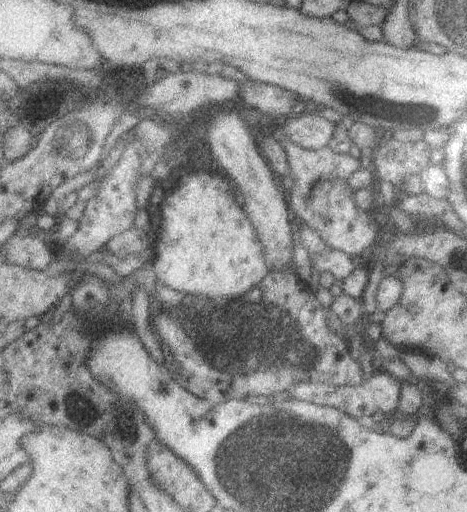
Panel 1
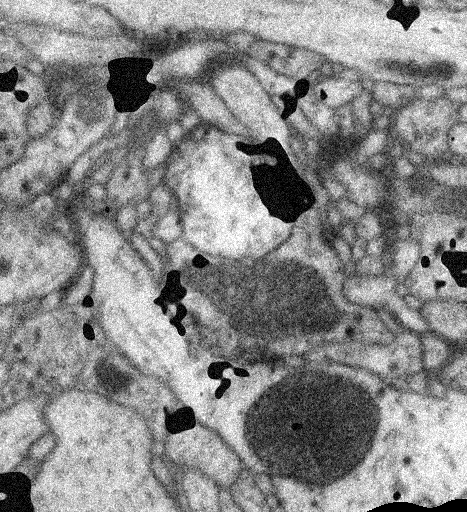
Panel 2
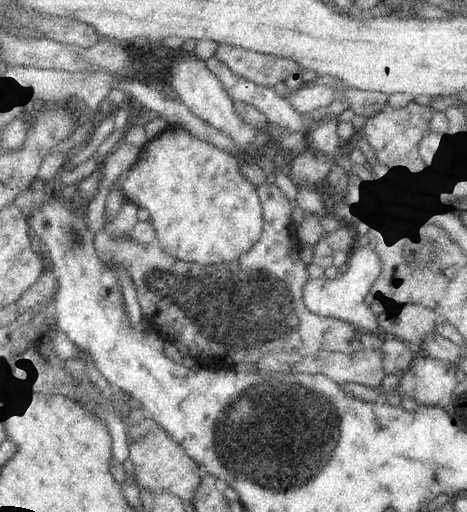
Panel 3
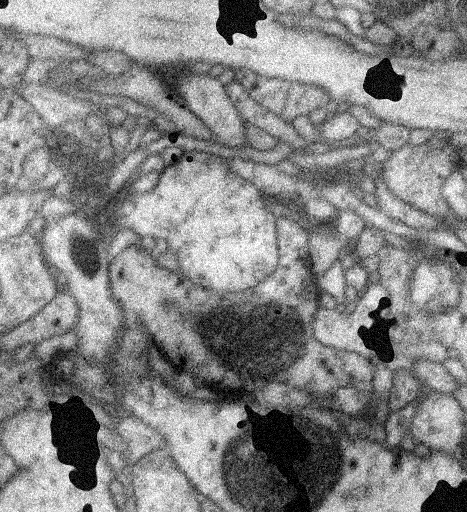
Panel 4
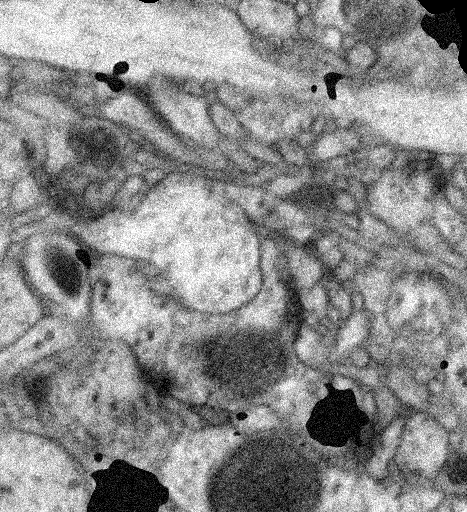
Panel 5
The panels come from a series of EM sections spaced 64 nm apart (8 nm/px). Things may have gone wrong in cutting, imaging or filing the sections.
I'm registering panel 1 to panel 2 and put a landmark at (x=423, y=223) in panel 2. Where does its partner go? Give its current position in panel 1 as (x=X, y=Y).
(x=401, y=266)

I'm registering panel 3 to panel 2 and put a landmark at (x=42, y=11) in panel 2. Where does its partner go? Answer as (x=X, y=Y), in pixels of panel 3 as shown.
(x=7, y=18)

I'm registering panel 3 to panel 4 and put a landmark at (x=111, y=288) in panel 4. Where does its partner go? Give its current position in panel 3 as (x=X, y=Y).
(x=98, y=263)

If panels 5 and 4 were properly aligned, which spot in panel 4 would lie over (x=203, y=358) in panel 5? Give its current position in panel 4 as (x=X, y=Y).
(x=219, y=336)

